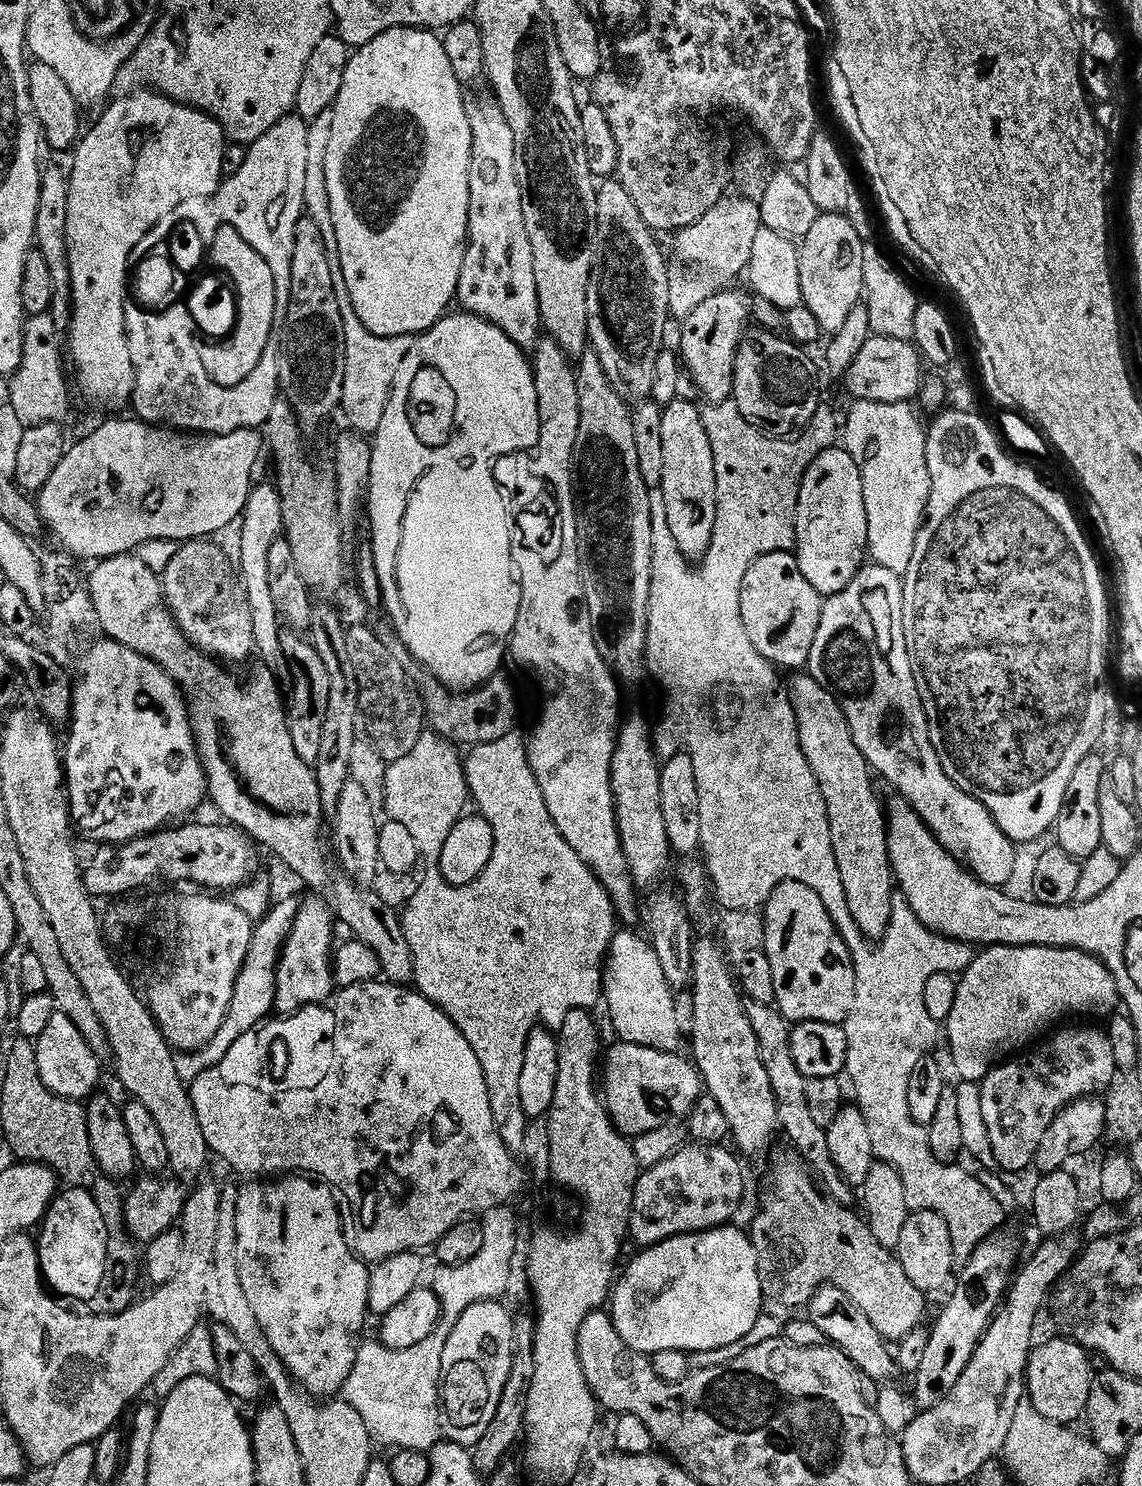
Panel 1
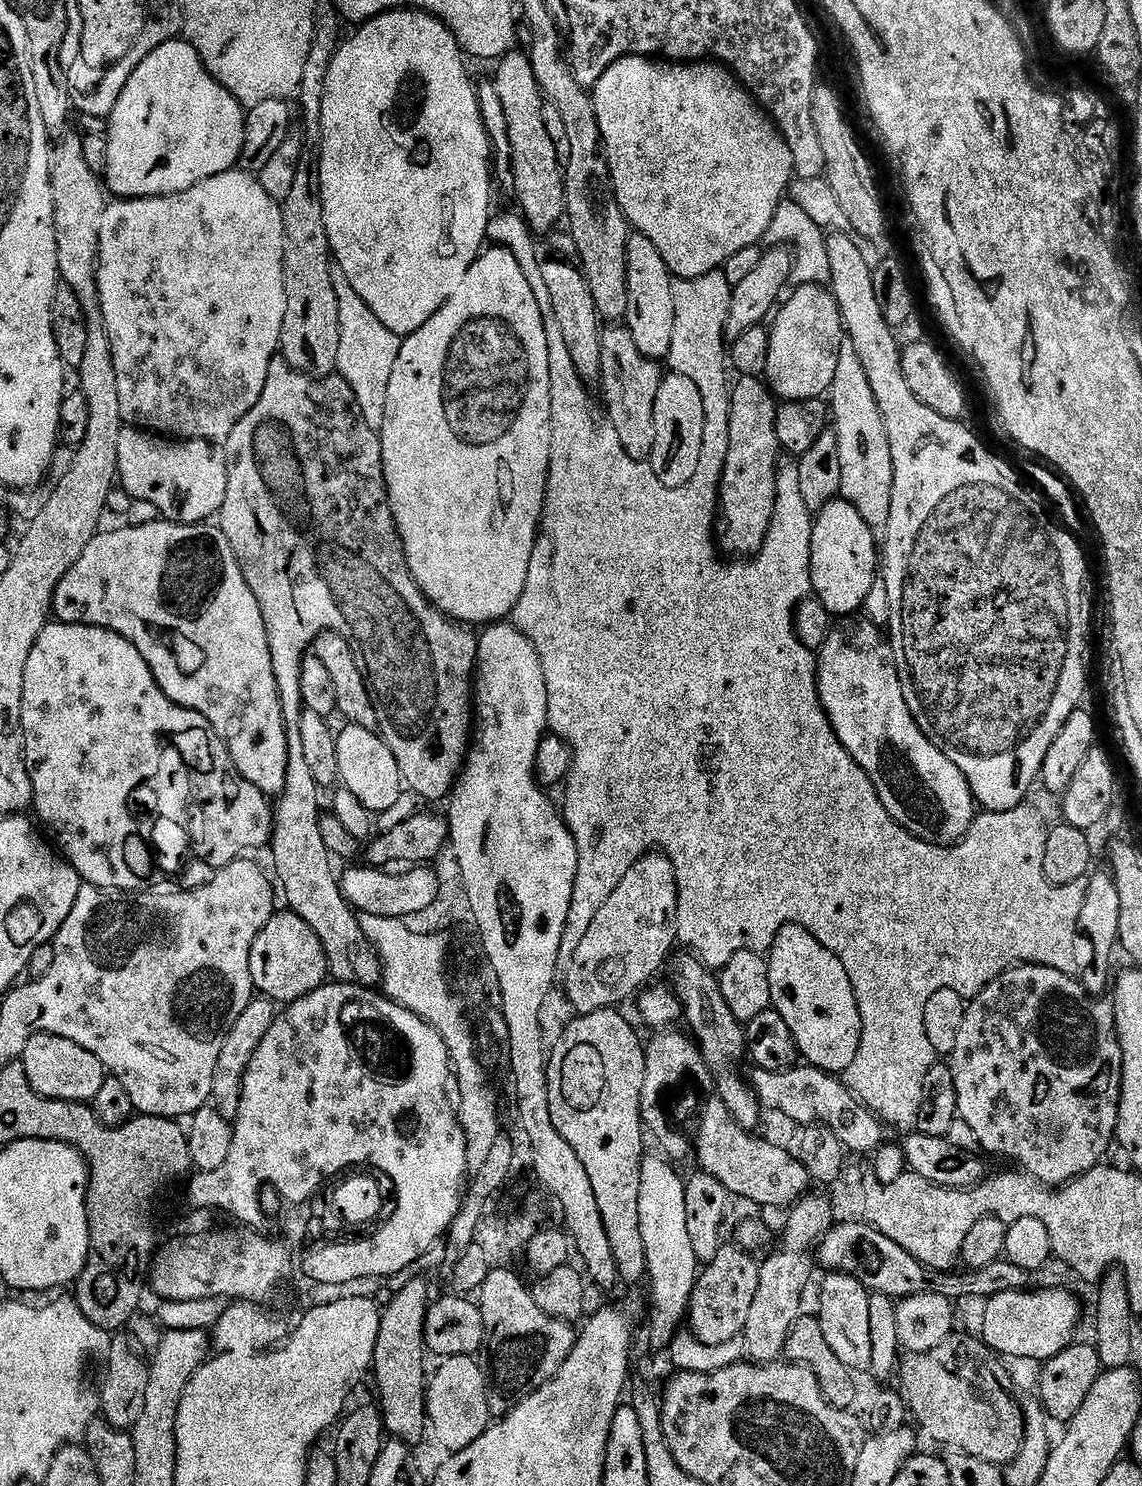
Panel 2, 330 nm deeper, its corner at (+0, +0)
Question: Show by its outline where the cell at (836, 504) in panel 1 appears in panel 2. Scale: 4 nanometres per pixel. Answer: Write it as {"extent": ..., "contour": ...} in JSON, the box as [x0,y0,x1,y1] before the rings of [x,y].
{"extent":[812,498,878,618],"contour":[[[837,498],[815,513],[812,526],[812,590],[815,599],[826,606],[829,614],[836,618],[848,618],[863,609],[870,590],[878,583],[878,536],[854,510],[848,500]]]}

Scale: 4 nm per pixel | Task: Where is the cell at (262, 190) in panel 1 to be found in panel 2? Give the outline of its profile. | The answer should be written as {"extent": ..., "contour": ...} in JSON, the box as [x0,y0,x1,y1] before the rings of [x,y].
{"extent":[96,170,286,442],"contour":[[[233,170],[206,178],[190,190],[169,196],[143,196],[137,200],[116,198],[105,207],[100,231],[100,259],[96,266],[100,309],[114,354],[118,374],[118,402],[122,402],[125,425],[151,430],[165,438],[224,442],[234,426],[258,402],[273,360],[280,352],[282,322],[286,318],[284,285],[284,209],[281,201],[270,198],[253,173]]]}

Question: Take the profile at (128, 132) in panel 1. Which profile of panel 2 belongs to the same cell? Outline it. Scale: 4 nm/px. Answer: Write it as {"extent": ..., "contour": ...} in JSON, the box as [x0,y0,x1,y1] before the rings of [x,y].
{"extent":[103,38,245,200],"contour":[[[183,38],[167,40],[130,74],[114,110],[106,117],[108,149],[103,179],[107,191],[126,200],[169,196],[190,190],[206,178],[233,171],[244,145],[245,115],[242,105],[206,70],[193,44]]]}

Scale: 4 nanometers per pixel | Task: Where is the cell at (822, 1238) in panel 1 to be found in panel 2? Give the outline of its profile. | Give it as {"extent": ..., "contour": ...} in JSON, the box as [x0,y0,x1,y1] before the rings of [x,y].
{"extent":[898,1334,1024,1466],"contour":[[[959,1334],[949,1336],[934,1350],[907,1355],[898,1368],[899,1387],[911,1419],[920,1423],[919,1431],[945,1444],[945,1449],[1007,1466],[1022,1450],[1024,1409],[1008,1393],[1012,1379],[998,1361],[983,1339]]]}

